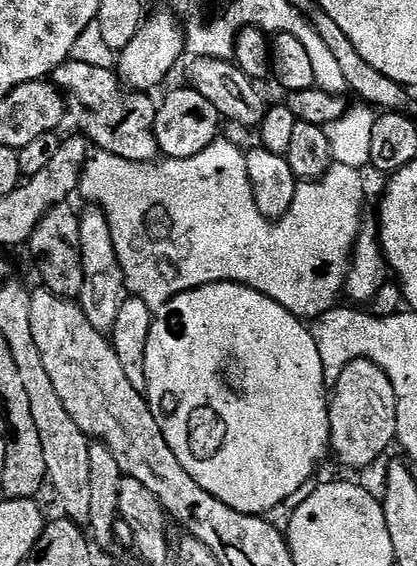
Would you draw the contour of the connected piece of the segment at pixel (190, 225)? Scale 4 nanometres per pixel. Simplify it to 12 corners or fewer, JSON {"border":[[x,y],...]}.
{"border":[[230,143],[95,150],[129,294],[239,283],[313,321],[344,291],[363,172],[334,163],[275,221]]}

